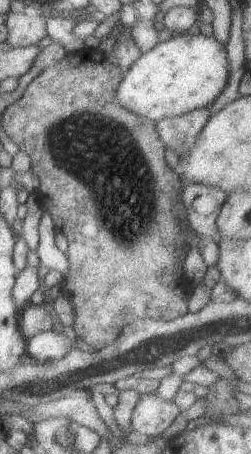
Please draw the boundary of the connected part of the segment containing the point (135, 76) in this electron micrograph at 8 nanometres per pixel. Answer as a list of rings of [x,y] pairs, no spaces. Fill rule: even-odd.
[[[186,32],[157,42],[123,73],[116,100],[128,112],[156,122],[209,107],[228,84],[226,46],[214,36]]]

